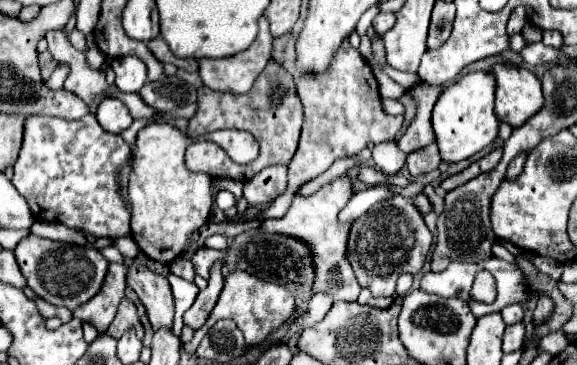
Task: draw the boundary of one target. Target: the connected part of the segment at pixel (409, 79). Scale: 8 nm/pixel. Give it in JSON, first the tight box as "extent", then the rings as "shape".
{"extent":[383,63,420,90],"shape":[[[387,63],[383,66],[384,72],[393,78],[394,81],[402,85],[406,90],[410,90],[412,86],[417,84],[417,77],[418,82],[420,82],[419,76],[417,73],[411,72],[401,72],[389,67]]]}

